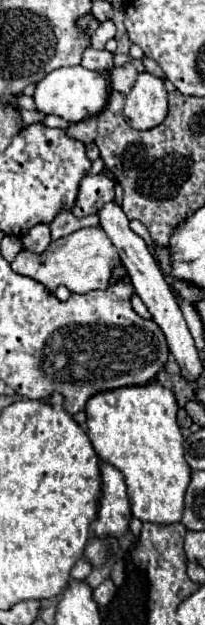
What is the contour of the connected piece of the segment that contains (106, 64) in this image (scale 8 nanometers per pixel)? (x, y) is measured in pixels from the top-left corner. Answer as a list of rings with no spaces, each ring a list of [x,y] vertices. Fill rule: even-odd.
[[[87,47],[83,51],[83,57],[81,57],[81,65],[85,69],[91,69],[91,71],[105,71],[105,69],[111,69],[113,67],[113,53],[109,51],[97,51],[93,47]]]

